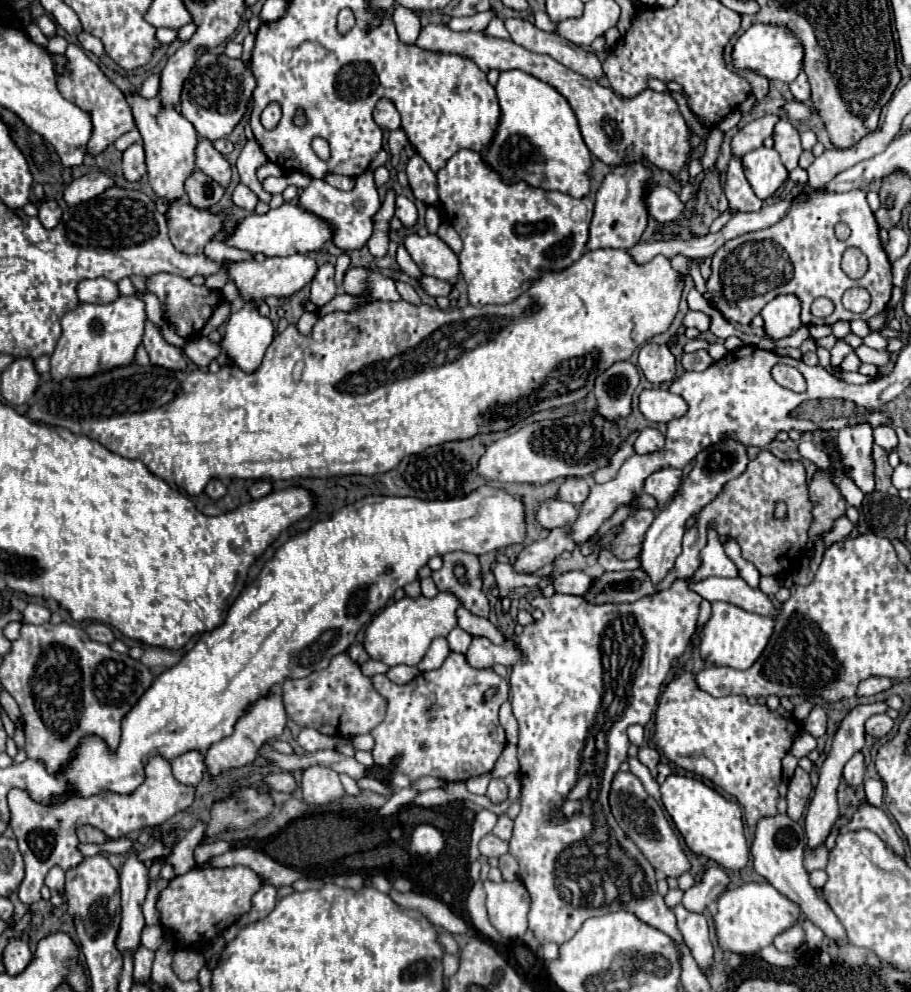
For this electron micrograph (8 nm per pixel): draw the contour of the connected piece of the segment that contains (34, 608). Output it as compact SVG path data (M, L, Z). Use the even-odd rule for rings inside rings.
M29 603L23 611L23 623L33 623L33 625L43 625L47 623L51 617L49 609L45 609L43 605L35 605L35 603Z

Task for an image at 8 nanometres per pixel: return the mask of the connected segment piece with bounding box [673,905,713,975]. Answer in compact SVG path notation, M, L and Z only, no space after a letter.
M677 905L673 913L677 917L677 927L679 927L679 933L683 935L683 943L689 947L699 969L705 975L709 975L713 967L713 945L709 939L707 919L699 913L689 913L683 905Z

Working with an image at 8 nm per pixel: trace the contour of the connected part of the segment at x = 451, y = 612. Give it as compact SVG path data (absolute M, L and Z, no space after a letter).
M439 591L433 599L423 595L419 597L403 597L401 601L389 603L383 607L369 627L365 629L365 651L387 665L417 665L427 653L431 641L435 637L447 637L449 631L457 625L455 611L461 607L461 599L451 591Z

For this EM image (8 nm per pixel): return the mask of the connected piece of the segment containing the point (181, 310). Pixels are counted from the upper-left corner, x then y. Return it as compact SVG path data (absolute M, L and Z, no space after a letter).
M157 273L147 277L145 281L147 291L155 293L157 299L161 301L161 309L165 311L165 319L175 327L177 335L189 339L199 337L203 325L209 321L209 317L213 315L215 307L221 303L223 295L221 289L209 289L207 285L193 285L189 279L179 277L179 275L169 275L169 273Z

